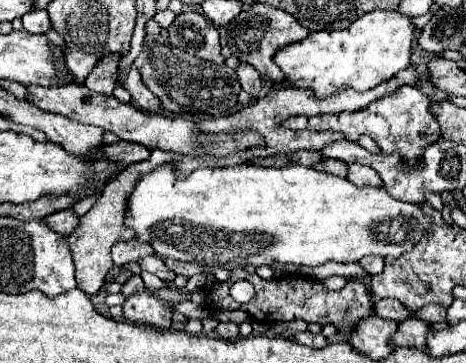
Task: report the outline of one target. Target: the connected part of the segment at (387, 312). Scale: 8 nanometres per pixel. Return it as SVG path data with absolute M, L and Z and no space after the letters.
M378 299L376 301L376 315L388 317L392 321L396 319L396 323L400 323L410 317L410 311L402 303L396 303L396 299Z

